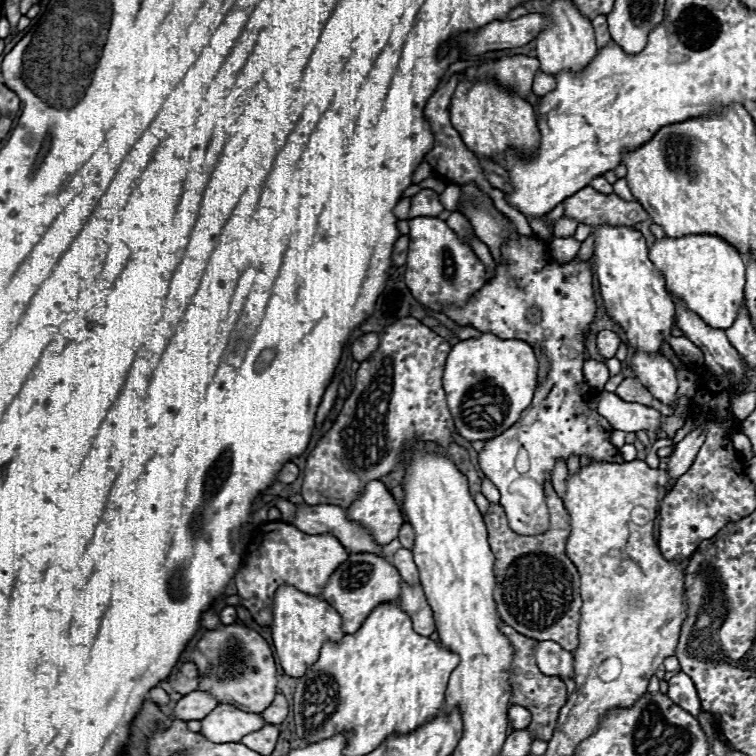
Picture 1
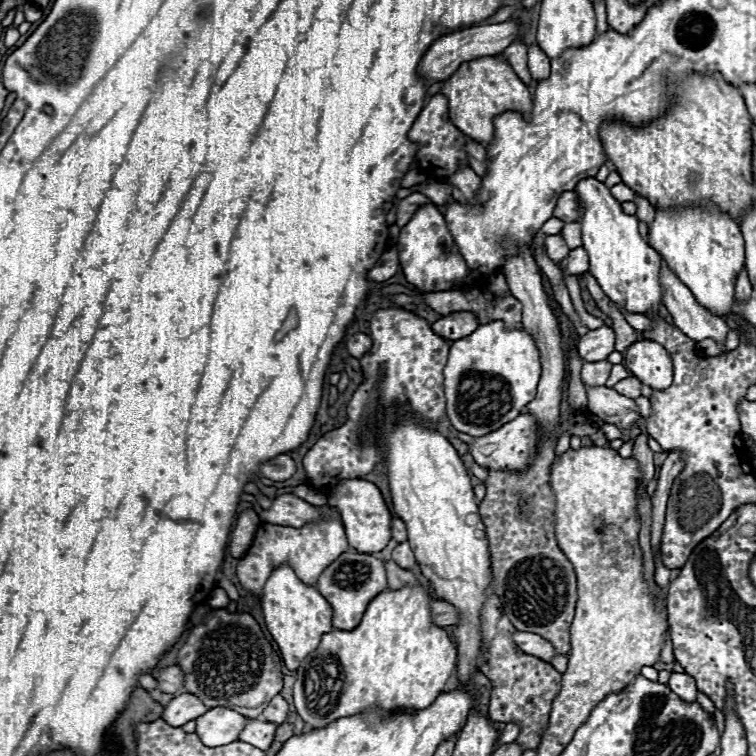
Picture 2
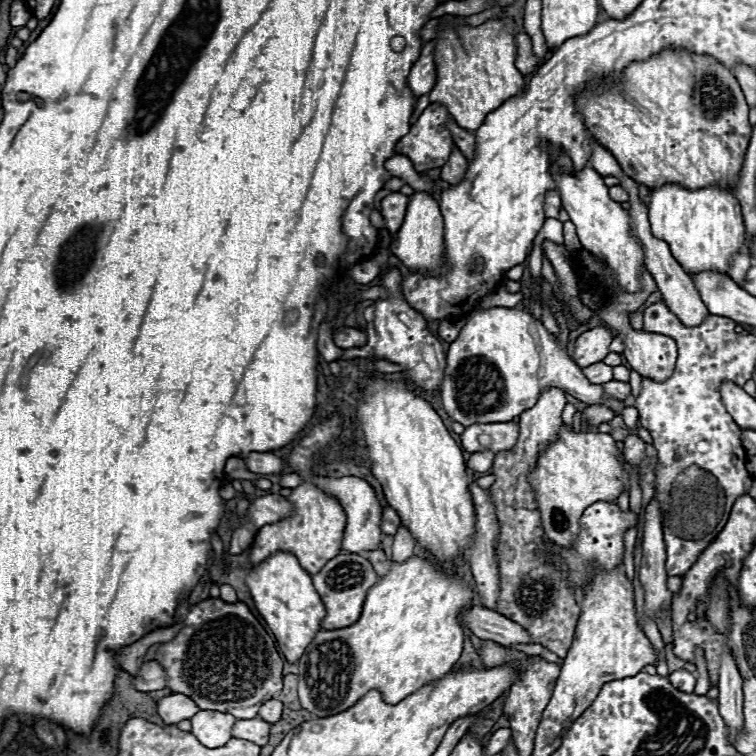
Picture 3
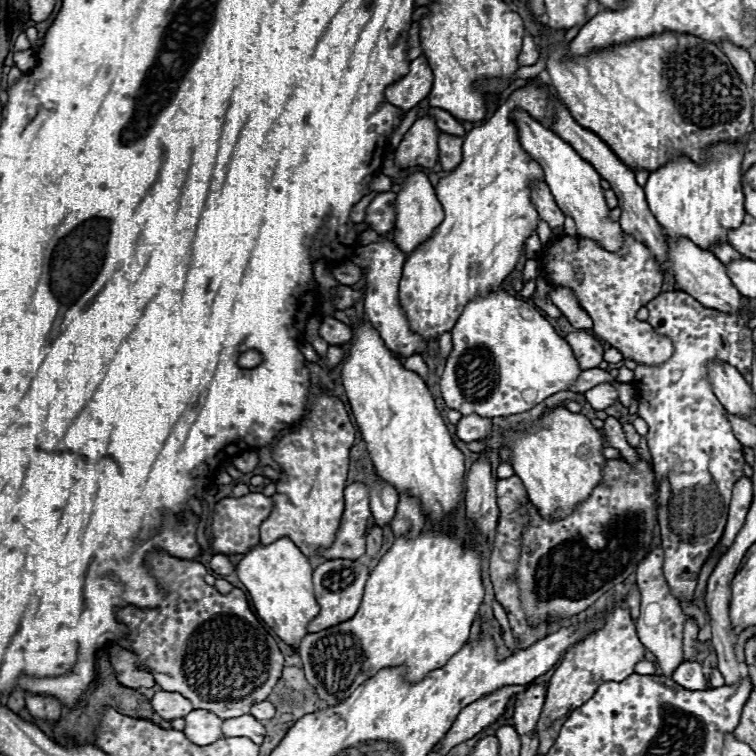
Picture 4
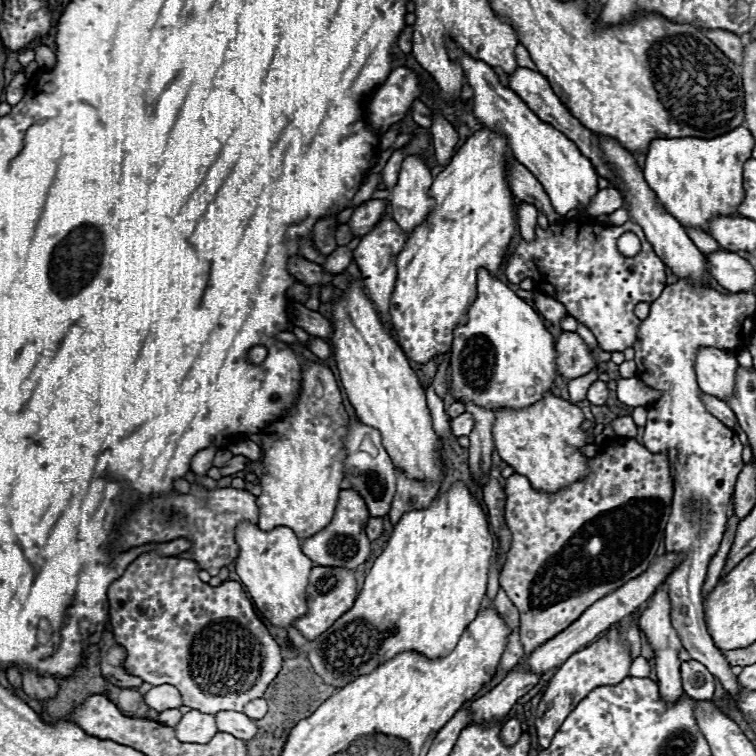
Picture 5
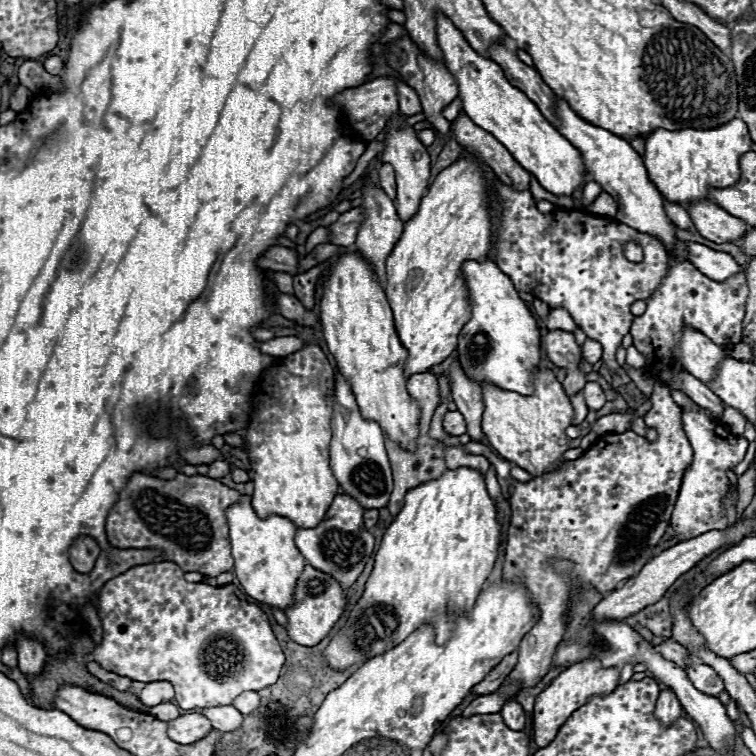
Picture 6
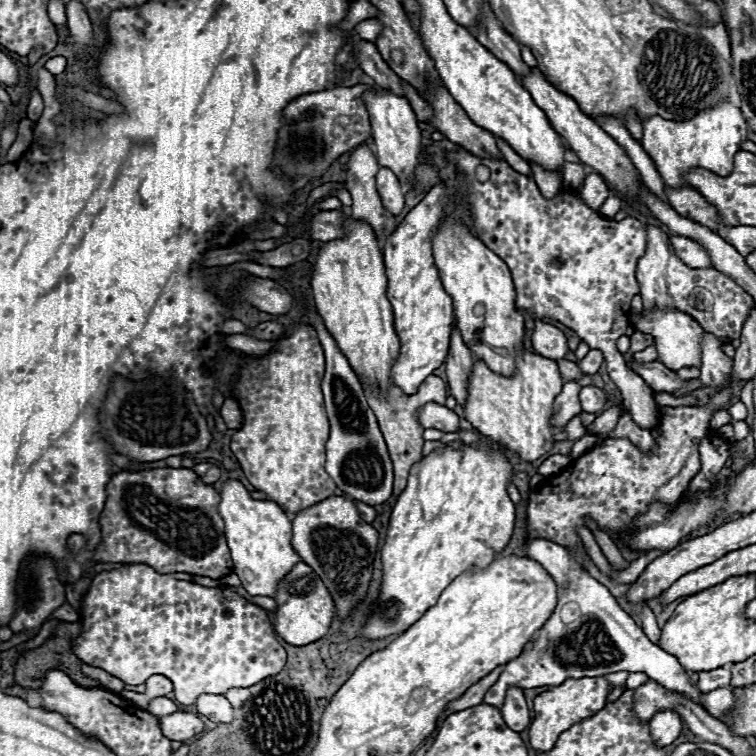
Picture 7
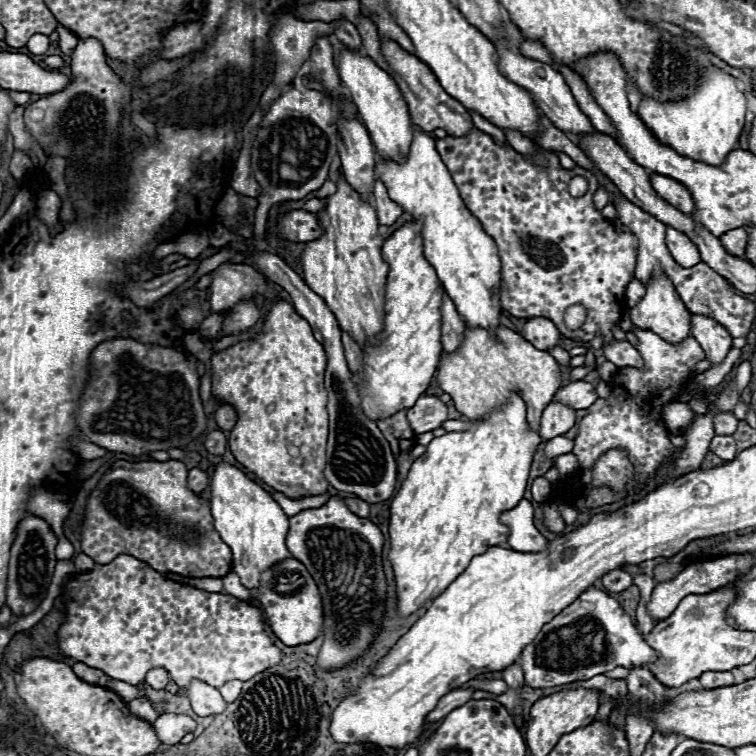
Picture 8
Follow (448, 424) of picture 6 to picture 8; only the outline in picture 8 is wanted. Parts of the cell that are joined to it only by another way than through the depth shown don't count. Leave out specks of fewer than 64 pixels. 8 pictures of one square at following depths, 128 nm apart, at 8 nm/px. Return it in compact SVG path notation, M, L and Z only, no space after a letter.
M420 396L418 402L408 410L408 422L416 434L430 432L448 420L448 408L436 396Z

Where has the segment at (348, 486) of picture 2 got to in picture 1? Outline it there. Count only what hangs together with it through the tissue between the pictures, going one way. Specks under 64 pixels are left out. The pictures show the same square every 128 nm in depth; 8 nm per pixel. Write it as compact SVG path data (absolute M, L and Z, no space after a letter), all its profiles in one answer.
M378 480L370 482L362 496L346 510L348 518L368 528L380 546L394 540L400 526L406 522L398 502L390 494L390 490Z

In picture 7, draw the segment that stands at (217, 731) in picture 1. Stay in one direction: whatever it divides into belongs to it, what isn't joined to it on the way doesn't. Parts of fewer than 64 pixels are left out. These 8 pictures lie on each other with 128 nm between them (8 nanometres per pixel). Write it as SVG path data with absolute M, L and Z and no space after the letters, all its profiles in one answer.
M174 712L160 718L160 726L166 738L186 742L204 730L204 722L190 712Z

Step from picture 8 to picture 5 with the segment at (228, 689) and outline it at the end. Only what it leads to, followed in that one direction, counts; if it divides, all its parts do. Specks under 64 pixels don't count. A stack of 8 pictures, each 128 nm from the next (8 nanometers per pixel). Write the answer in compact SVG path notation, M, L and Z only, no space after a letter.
M256 698L256 700L248 702L248 704L244 706L244 712L246 712L246 716L250 716L252 720L258 720L258 718L262 718L262 716L268 712L266 700L264 700L264 698Z

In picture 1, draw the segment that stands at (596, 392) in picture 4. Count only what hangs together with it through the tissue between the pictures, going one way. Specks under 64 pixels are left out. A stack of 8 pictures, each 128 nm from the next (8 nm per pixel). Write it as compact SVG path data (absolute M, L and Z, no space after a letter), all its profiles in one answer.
M624 378L622 384L616 388L616 396L622 396L622 400L630 400L630 402L640 402L650 406L652 404L652 394L646 390L646 386L642 386L636 378Z

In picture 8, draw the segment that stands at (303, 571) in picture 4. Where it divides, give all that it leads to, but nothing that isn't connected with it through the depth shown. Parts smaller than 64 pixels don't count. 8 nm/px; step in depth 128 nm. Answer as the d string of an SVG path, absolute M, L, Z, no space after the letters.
M224 462L216 466L210 480L210 504L214 526L222 540L232 548L232 570L240 576L246 588L260 588L260 576L266 568L292 558L290 550L286 548L286 534L290 526L288 516L278 502L274 502L272 496L252 482L242 470Z

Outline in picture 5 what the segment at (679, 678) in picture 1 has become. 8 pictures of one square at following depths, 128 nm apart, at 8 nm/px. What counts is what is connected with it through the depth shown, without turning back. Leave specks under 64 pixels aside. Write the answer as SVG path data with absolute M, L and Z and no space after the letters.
M696 660L682 662L680 672L682 672L684 692L690 698L696 698L696 700L710 700L712 698L712 694L714 694L714 678L706 670L704 664L700 664Z

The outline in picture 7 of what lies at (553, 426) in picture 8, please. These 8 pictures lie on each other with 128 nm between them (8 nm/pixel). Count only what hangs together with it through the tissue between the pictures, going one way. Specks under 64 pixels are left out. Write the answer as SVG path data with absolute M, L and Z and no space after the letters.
M574 382L574 384L564 384L562 392L556 396L556 402L554 402L552 426L564 428L570 418L574 418L578 412L582 412L580 400L578 400L580 388L582 388L582 386L580 386L578 382Z

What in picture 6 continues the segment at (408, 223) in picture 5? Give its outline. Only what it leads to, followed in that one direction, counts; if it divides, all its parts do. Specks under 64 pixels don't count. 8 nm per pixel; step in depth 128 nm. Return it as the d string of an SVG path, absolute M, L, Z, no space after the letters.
M394 114L392 120L388 122L388 134L386 134L386 148L382 150L382 162L388 162L394 166L396 170L396 182L398 182L398 196L396 196L396 210L400 220L410 220L414 216L414 212L418 212L418 204L428 188L428 180L430 180L430 156L424 148L424 144L416 138L416 130L414 128L402 128L404 122L404 114Z

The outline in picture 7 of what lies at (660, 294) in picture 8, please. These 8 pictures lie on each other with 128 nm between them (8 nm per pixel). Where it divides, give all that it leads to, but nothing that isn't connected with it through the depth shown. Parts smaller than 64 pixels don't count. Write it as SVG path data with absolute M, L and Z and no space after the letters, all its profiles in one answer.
M674 308L660 310L660 312L654 310L648 316L634 314L630 318L632 318L632 324L636 324L636 328L640 332L652 334L658 358L660 358L660 362L664 366L674 368L674 370L680 370L680 368L700 368L702 366L702 334L704 334L704 330L700 328L700 324L694 318L690 318L684 312L674 310Z

